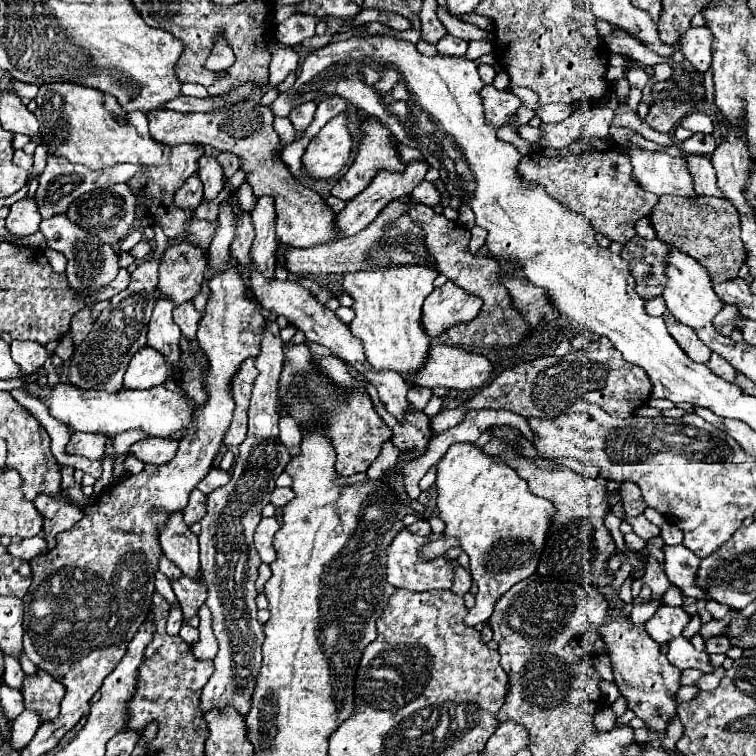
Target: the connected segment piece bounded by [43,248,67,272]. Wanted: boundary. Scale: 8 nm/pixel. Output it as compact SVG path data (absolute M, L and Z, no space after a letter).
M45 248L43 254L45 254L45 258L47 258L47 262L51 264L53 270L57 270L57 272L65 272L67 262L65 262L65 256L63 256L63 254L57 254L55 250L49 250L49 248Z

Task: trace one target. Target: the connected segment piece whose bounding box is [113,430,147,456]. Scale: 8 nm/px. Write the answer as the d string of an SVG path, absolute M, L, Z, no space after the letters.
M137 430L117 434L117 436L113 438L113 448L115 448L117 456L119 456L119 454L125 454L125 452L127 452L135 442L141 440L141 438L147 438L147 434L141 434L141 432L137 432Z

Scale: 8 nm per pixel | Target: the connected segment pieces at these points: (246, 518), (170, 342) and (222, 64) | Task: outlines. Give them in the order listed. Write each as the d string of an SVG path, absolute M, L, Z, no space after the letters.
M263 310L267 316L267 328L261 340L261 352L255 358L259 376L255 378L251 408L249 408L249 430L245 442L239 446L239 460L235 460L229 484L213 490L207 496L207 514L201 520L201 570L203 582L207 586L205 604L213 614L213 634L219 642L219 652L215 656L215 672L203 688L201 710L233 706L241 714L251 710L251 694L255 688L257 672L261 668L261 646L265 640L263 624L257 620L257 588L255 580L259 576L261 558L253 544L253 534L259 524L261 510L269 502L275 488L277 476L285 470L291 460L285 444L279 440L279 412L277 410L277 382L283 370L283 340L279 336L279 326L275 316Z
M169 298L155 300L155 310L153 310L153 316L149 320L147 344L157 348L161 354L165 354L171 368L177 370L181 330L177 330L177 324L171 318L173 308L175 308L175 302L169 302Z
M215 38L215 48L213 48L213 54L207 58L207 68L213 70L213 72L219 72L219 70L227 70L231 64L235 62L235 56L233 56L233 50L227 46L227 42L223 38Z

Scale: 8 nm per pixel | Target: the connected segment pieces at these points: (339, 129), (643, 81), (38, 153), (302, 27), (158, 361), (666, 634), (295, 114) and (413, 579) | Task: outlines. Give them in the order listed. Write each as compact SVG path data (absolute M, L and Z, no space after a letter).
M341 112L329 120L305 148L303 164L313 178L331 178L349 162L353 136L349 134L349 114Z
M631 68L631 72L627 74L627 80L629 80L631 86L637 86L637 88L643 90L647 86L647 82L649 82L649 76L641 68Z
M37 144L35 154L33 154L33 160L35 160L35 164L33 164L31 172L29 172L31 176L41 174L41 170L45 168L45 162L47 162L47 150L45 150L45 144Z
M291 16L285 22L277 24L275 38L285 46L297 46L305 38L315 36L315 26L317 26L317 18L313 16Z
M143 346L129 362L123 386L131 390L145 390L151 386L165 384L169 378L169 366L157 350L149 350L149 346Z
M659 606L645 622L645 630L657 644L667 644L671 638L679 636L689 622L691 616L681 606Z
M307 102L307 104L297 106L297 110L293 110L293 112L289 114L289 120L291 120L293 128L295 128L299 134L303 134L305 128L311 124L311 120L315 118L315 110L317 110L317 104L315 104L315 102Z
M401 530L397 534L397 538L393 540L393 544L389 546L389 560L387 560L387 580L389 584L393 584L395 588L405 588L405 590L413 590L413 592L423 592L423 590L447 590L451 588L453 582L453 568L447 560L447 556L437 556L431 560L425 560L421 556L421 548L427 546L431 540L411 534L407 530Z

